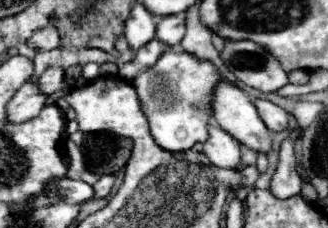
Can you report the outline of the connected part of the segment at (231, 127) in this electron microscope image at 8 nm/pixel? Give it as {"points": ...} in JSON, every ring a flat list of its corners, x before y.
{"points":[[225,80,219,82,219,86,215,86,211,112,215,122,241,144,259,152,269,152,271,132,241,88]]}

